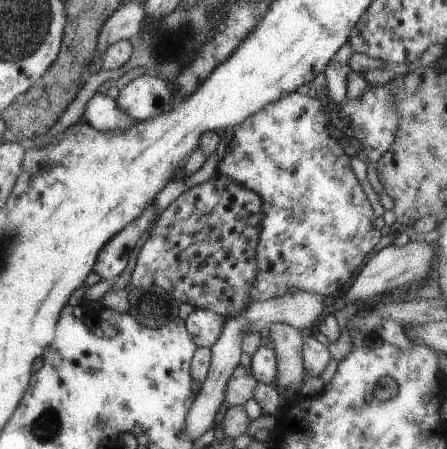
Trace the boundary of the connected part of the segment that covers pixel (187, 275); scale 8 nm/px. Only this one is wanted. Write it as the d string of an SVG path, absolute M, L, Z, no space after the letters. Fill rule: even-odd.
M216 171L201 184L181 192L154 222L149 237L135 260L128 283L135 288L154 285L178 304L189 304L193 309L209 310L225 320L234 318L250 303L251 282L257 276L257 242L261 222L261 200L257 193L229 180Z

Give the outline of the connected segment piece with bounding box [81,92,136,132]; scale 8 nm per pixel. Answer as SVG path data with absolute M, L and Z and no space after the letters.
M96 92L85 103L83 108L83 120L95 130L104 132L105 130L123 130L135 124L133 118L127 118L123 114L115 101L100 92Z

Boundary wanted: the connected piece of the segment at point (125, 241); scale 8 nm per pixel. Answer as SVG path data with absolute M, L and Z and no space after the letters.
M147 204L145 210L141 210L141 214L135 220L131 220L127 226L119 230L119 233L113 234L103 244L103 248L99 250L95 258L92 271L101 279L114 281L125 268L129 254L137 244L137 240L151 226L155 216L157 216L155 205Z

